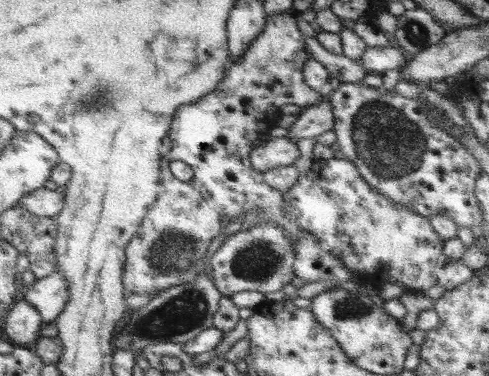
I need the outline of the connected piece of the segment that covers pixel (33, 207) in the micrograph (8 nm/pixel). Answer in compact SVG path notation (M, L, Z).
M39 188L27 194L18 203L23 209L41 217L56 218L61 214L61 210L65 208L65 195L60 188L56 190Z

